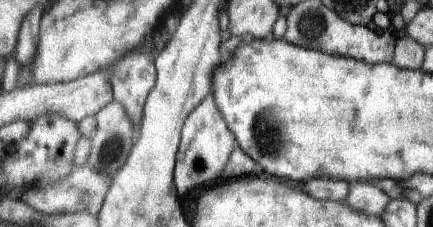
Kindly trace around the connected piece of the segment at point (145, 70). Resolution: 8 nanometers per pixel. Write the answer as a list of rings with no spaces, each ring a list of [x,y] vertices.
[[[146,50],[131,51],[115,65],[110,77],[114,100],[124,106],[135,126],[141,121],[146,98],[155,84],[155,57]]]

